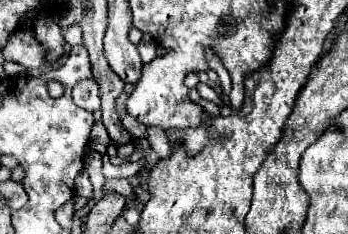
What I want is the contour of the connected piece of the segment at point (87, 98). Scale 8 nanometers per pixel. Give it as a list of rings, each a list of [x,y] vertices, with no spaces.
[[[84,79],[84,81],[78,81],[74,91],[72,91],[72,99],[88,109],[88,111],[98,111],[100,109],[100,93],[98,93],[98,85],[94,79]]]

